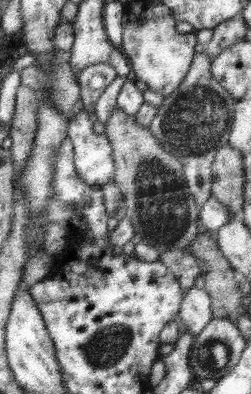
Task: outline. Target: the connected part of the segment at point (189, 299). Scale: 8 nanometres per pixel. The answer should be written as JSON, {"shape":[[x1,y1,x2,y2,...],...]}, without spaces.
{"shape":[[192,286,184,292,178,317,186,325,187,332,195,339,214,318,212,296,205,288]]}

